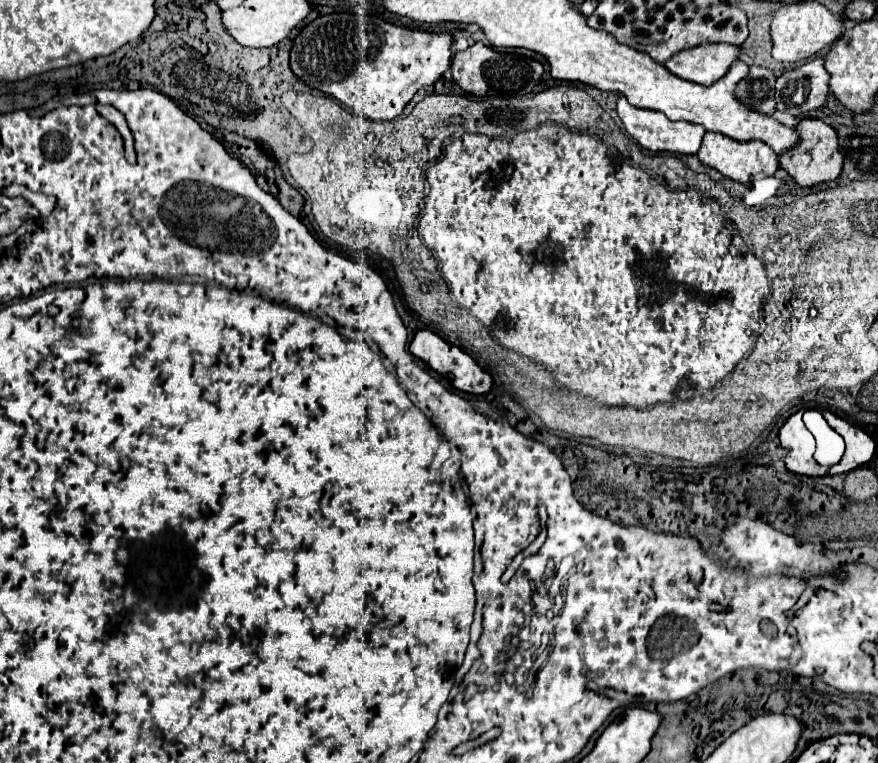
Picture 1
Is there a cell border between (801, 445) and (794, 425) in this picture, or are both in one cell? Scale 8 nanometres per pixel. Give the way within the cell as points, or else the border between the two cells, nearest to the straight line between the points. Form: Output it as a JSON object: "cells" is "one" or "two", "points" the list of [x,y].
{"cells":"one","points":[[799,435]]}

